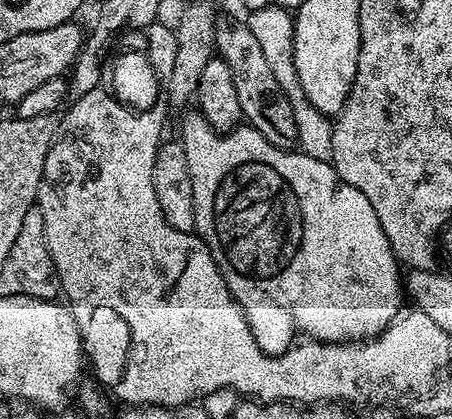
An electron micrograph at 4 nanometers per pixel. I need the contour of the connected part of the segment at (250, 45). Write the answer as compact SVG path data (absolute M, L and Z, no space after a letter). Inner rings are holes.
M220 23L216 30L215 50L231 68L242 117L269 143L281 149L292 149L297 143L293 103L283 92L275 72L268 67L263 48L248 25Z

